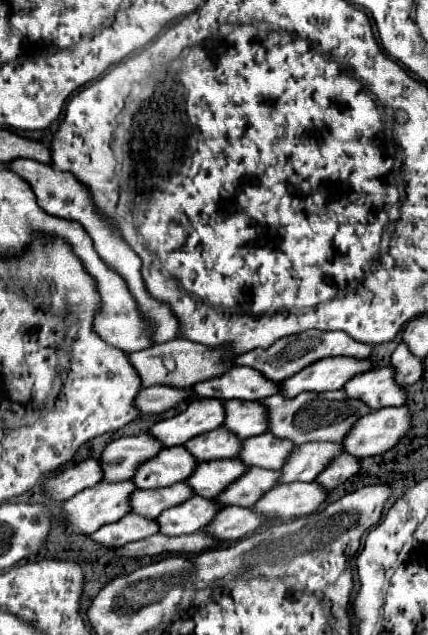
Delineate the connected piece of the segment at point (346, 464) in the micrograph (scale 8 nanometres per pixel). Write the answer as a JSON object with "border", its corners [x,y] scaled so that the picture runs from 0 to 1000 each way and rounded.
{"border":[[[801,713],[801,717],[787,717],[750,745],[745,751],[736,754],[750,767],[759,767],[764,773],[783,770],[787,764],[806,761],[820,748],[829,748],[839,742],[839,723],[829,723],[825,717],[815,713]]]}

